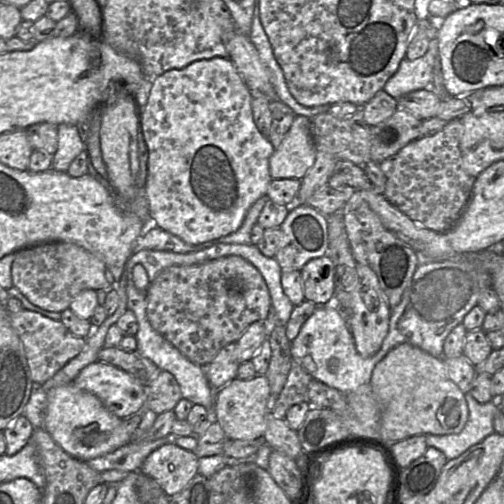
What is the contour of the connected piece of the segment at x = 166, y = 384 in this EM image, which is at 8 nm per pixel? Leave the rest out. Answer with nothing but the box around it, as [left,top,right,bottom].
[144,371,183,414]

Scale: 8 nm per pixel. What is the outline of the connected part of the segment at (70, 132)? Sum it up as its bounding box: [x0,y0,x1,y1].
[51,123,85,172]

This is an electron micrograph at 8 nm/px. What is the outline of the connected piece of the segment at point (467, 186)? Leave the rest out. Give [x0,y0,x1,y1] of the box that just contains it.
[384,118,476,232]

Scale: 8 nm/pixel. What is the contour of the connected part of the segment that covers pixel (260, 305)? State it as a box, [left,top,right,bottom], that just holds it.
[146,255,271,367]

